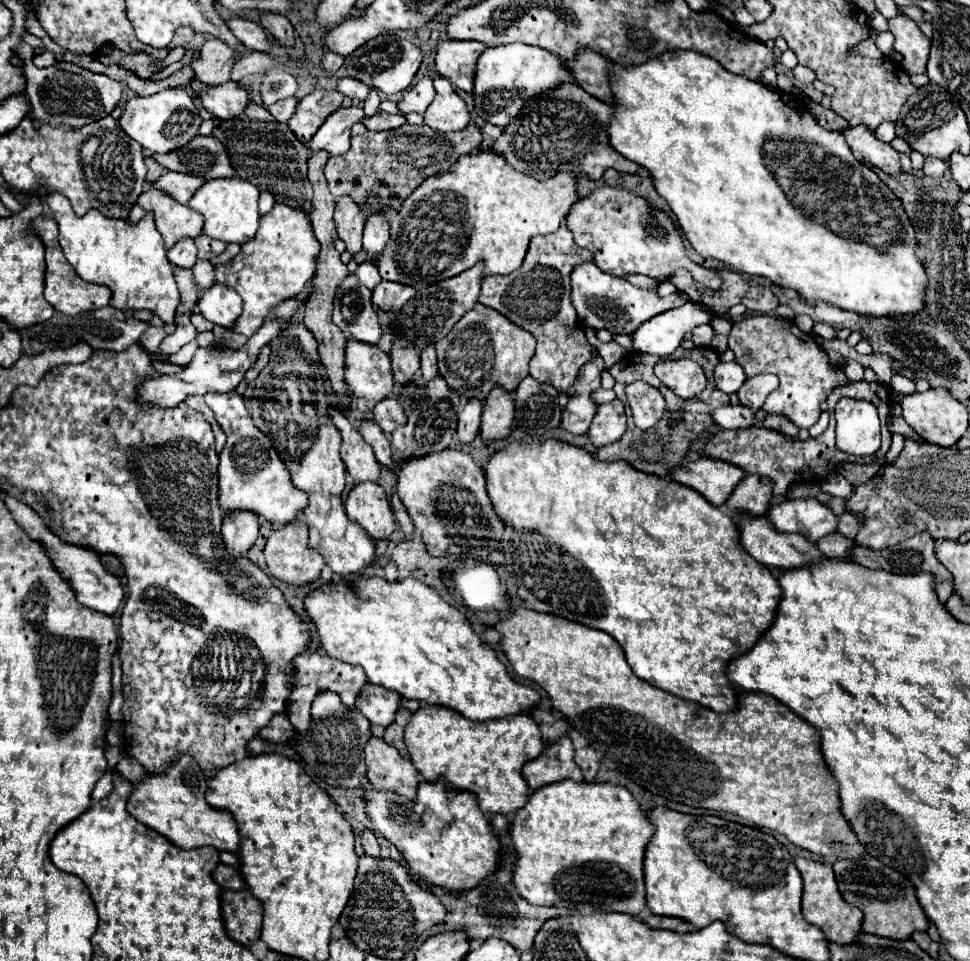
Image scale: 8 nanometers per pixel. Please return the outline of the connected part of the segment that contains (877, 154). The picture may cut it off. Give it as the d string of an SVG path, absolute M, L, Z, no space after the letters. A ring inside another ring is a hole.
M860 124L860 126L854 126L854 128L844 128L842 132L844 132L846 142L852 148L854 156L860 162L874 164L874 166L878 166L884 172L894 174L894 176L902 170L898 152L890 144L878 140L874 130L870 130L868 126Z

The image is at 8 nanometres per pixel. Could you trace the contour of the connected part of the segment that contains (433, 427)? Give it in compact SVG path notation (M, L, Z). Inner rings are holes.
M418 372L412 382L400 388L398 404L404 408L408 420L406 424L398 426L392 434L388 434L394 448L392 452L396 464L400 460L406 460L408 456L426 456L426 454L442 452L450 446L450 440L456 434L456 420L458 420L456 410L460 406L460 396L452 392L452 388L446 384L446 380L440 374L434 376L432 380L424 380L422 374Z

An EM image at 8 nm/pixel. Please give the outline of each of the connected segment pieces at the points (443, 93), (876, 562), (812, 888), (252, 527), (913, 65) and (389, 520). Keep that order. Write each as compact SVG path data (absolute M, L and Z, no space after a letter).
M446 78L434 80L436 98L424 112L424 124L436 132L460 132L470 124L466 102L454 92Z
M922 532L922 534L916 534L914 538L910 540L904 540L900 542L898 546L894 548L886 548L886 550L880 550L880 552L872 552L870 548L864 548L864 546L854 546L852 548L852 560L856 560L858 564L864 564L868 568L876 568L876 570L888 570L888 572L896 572L896 574L918 574L918 572L932 572L936 574L938 582L936 582L936 592L940 596L942 602L946 602L952 594L954 594L954 578L952 574L944 568L944 564L936 558L936 552L934 552L934 540Z
M796 858L796 868L800 870L802 880L804 880L804 896L802 896L804 920L818 926L830 942L836 942L836 944L854 942L858 932L860 932L862 912L842 900L842 896L840 896L840 892L836 888L832 866L824 864L824 862L806 860L806 858Z
M232 512L224 516L222 538L230 556L246 556L258 538L258 516L252 512Z
M898 12L888 20L888 30L894 34L894 50L902 54L902 68L908 74L924 74L930 54L930 40L920 32L918 24Z
M378 482L356 484L346 500L350 520L358 522L372 538L388 538L396 530L394 512Z

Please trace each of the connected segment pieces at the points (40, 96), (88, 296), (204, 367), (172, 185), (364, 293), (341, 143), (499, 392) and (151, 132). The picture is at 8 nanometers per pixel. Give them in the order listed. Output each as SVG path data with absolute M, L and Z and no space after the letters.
M30 56L24 58L24 74L26 74L26 96L32 106L32 120L36 124L66 124L72 128L80 128L88 122L100 120L108 116L122 96L122 84L108 78L106 74L92 72L72 62L56 62L48 68L36 68Z
M40 216L40 220L36 220L36 228L40 228L40 236L42 236L44 244L46 244L46 288L44 288L44 298L58 312L70 314L70 316L108 306L110 300L112 300L112 292L106 286L96 286L96 284L84 282L76 274L72 264L66 260L66 256L64 256L64 252L62 252L62 248L58 244L58 224L54 222L54 218Z
M274 318L274 320L266 320L262 324L262 328L256 332L256 336L252 336L248 340L248 344L240 350L232 350L232 348L214 348L214 346L208 346L208 348L200 348L194 358L186 364L186 370L180 372L180 374L162 374L160 378L156 380L146 380L142 386L140 386L140 392L138 392L138 398L142 404L156 404L156 406L162 406L162 408L172 408L176 404L180 404L186 396L190 394L198 394L198 396L204 396L208 392L232 392L240 380L244 378L246 370L252 366L252 362L258 358L258 352L264 344L268 344L274 336L278 336L278 332L284 328L286 320L282 318Z
M168 172L164 176L160 176L154 186L168 192L170 196L174 196L180 204L188 204L188 200L194 196L194 192L204 184L206 180L200 176L188 176L188 174L176 174L176 172Z
M350 274L340 286L334 304L334 324L354 340L378 344L382 336L380 322L372 308L372 292L358 284Z
M350 106L350 108L338 108L328 116L328 120L322 124L322 128L316 132L316 136L308 142L308 148L314 150L328 150L330 156L338 156L348 152L350 138L352 138L352 124L360 122L364 118L362 108Z
M496 386L488 400L484 400L482 410L482 438L484 440L500 440L510 434L510 426L514 420L514 394Z
M182 88L162 90L152 96L134 96L126 102L124 114L120 118L120 126L124 128L124 132L132 140L136 140L146 154L152 154L152 152L164 154L164 152L182 148L184 144L188 144L188 140L192 140L198 134L200 124L202 124L202 118L192 102L192 96Z

